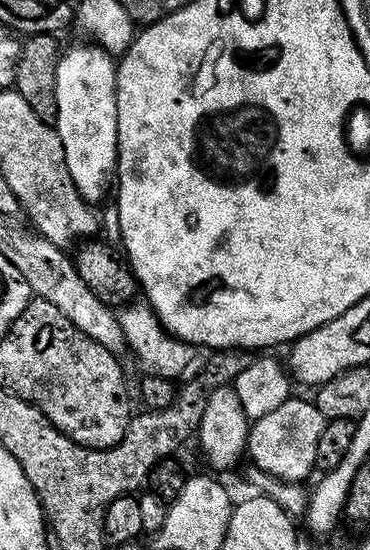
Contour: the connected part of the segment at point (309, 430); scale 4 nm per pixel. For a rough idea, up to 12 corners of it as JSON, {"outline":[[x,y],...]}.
{"outline":[[287,399],[252,421],[252,465],[283,482],[314,471],[327,419]]}

